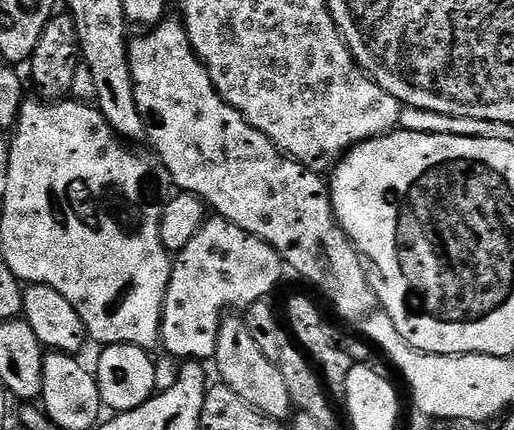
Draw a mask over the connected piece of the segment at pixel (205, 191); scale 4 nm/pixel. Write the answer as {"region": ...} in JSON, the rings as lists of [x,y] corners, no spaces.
{"region":[[[166,19],[142,33],[145,33],[142,37],[134,36],[129,42],[135,103],[145,119],[148,144],[153,144],[154,151],[161,156],[166,171],[178,185],[176,188],[182,193],[195,194],[216,216],[267,242],[288,268],[290,265],[299,276],[318,285],[333,300],[339,316],[358,323],[374,316],[379,302],[365,274],[366,262],[333,214],[331,189],[326,178],[324,181],[320,172],[285,156],[267,135],[251,127],[235,107],[222,99],[213,86],[209,68],[193,49],[189,32],[180,20]]]}

